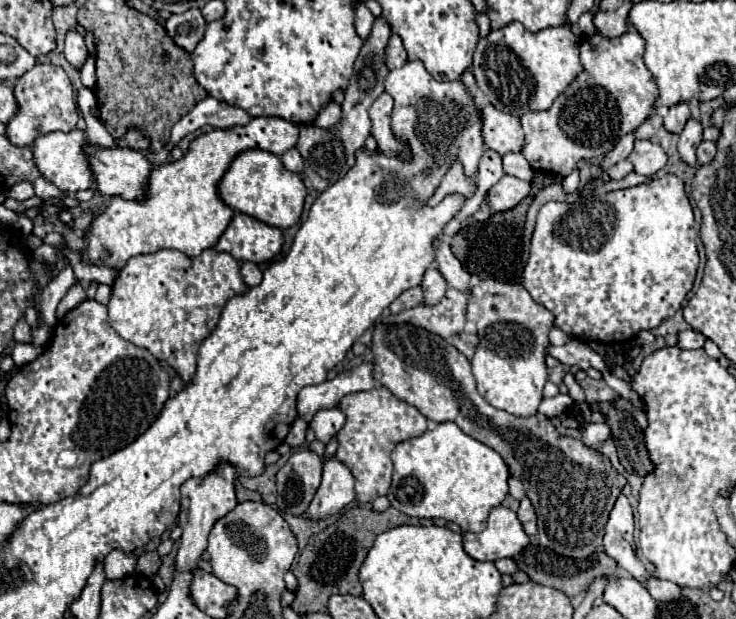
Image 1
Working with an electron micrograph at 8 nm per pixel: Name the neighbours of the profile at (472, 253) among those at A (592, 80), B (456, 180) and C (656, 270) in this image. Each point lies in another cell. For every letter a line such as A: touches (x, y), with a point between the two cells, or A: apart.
A: touches (549, 173)
B: apart
C: touches (527, 257)

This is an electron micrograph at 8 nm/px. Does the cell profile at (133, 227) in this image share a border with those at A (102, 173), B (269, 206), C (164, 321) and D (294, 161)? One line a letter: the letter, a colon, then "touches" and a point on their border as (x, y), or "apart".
A: touches (136, 198)
B: touches (229, 165)
C: touches (172, 249)
D: touches (287, 150)

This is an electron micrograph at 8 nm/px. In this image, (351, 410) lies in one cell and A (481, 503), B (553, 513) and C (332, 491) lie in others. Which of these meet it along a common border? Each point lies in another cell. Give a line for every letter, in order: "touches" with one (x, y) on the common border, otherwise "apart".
A: touches (391, 457)
B: touches (404, 400)
C: touches (350, 473)

